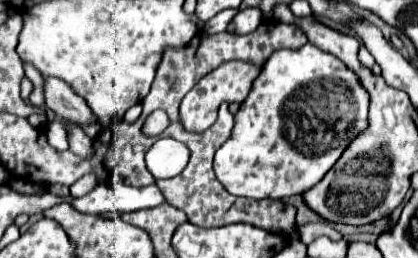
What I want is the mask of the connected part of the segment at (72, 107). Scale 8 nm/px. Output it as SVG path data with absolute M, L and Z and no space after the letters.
M45 78L45 106L51 108L59 118L65 122L73 122L79 126L95 124L97 118L85 104L85 100L75 94L69 84L57 80L57 78Z

